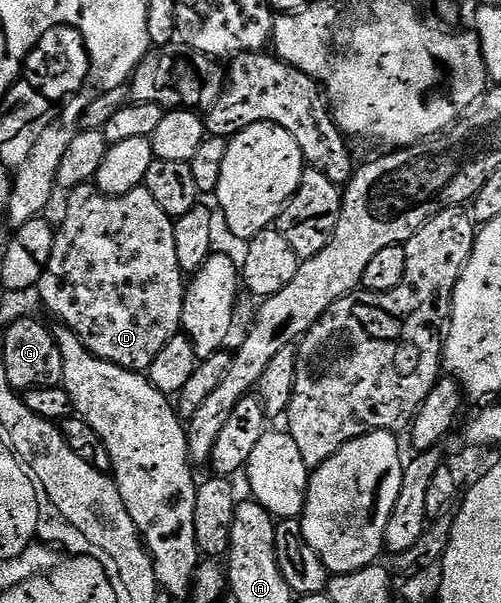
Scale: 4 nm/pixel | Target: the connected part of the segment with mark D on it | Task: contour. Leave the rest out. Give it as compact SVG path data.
M94 184L82 185L70 190L68 197L71 198L67 201L67 214L64 215L63 222L58 222L55 230L53 255L49 255L47 270L43 272L43 277L38 284L42 308L48 309L59 320L59 323L74 331L81 339L83 346L93 355L97 355L109 363L117 363L126 369L150 370L153 359L157 359L157 354L161 352L161 347L165 347L165 343L169 343L169 339L177 336L183 324L185 274L181 263L177 263L177 239L175 238L174 220L168 213L161 211L157 199L153 199L153 195L149 195L149 191L142 187L129 191L120 197L107 197L98 192Z

